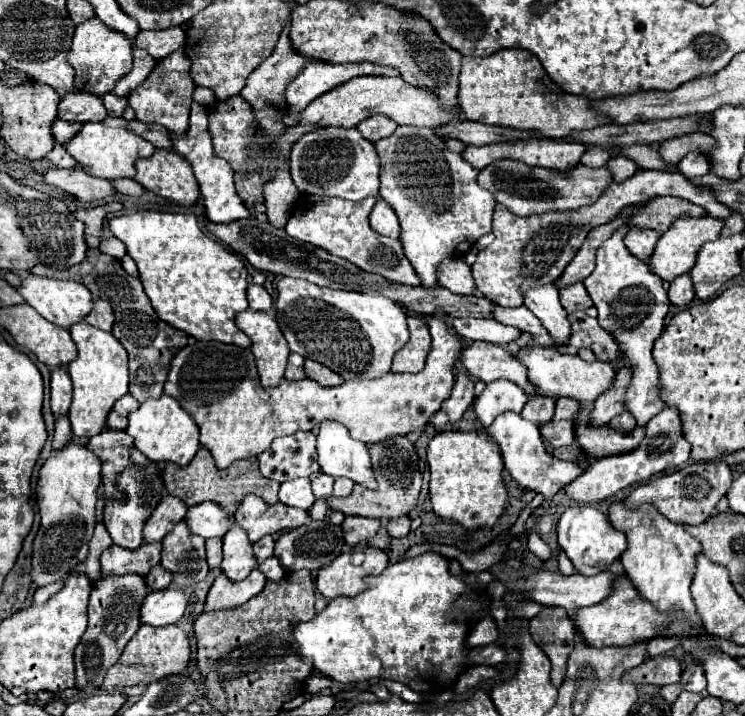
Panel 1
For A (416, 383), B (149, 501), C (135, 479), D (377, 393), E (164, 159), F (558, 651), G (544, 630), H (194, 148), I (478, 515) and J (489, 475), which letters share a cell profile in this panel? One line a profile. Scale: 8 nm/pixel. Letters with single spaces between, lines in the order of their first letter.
A D
B C
E
F G
H
I J

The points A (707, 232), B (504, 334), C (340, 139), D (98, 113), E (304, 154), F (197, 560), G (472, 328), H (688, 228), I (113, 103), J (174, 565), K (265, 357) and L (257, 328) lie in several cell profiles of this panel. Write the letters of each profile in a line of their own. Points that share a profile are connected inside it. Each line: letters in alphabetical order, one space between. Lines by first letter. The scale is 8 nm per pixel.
A H
B G
C E
D
F J
I
K L

